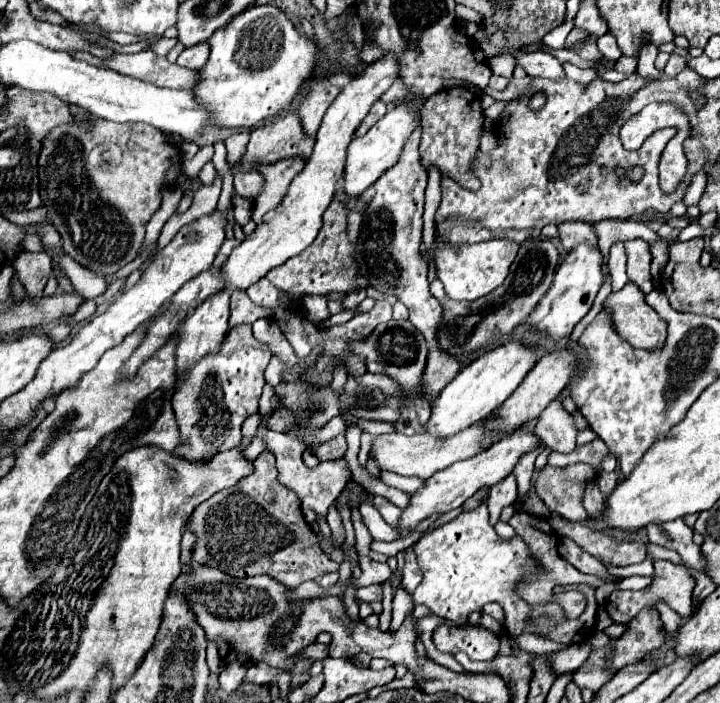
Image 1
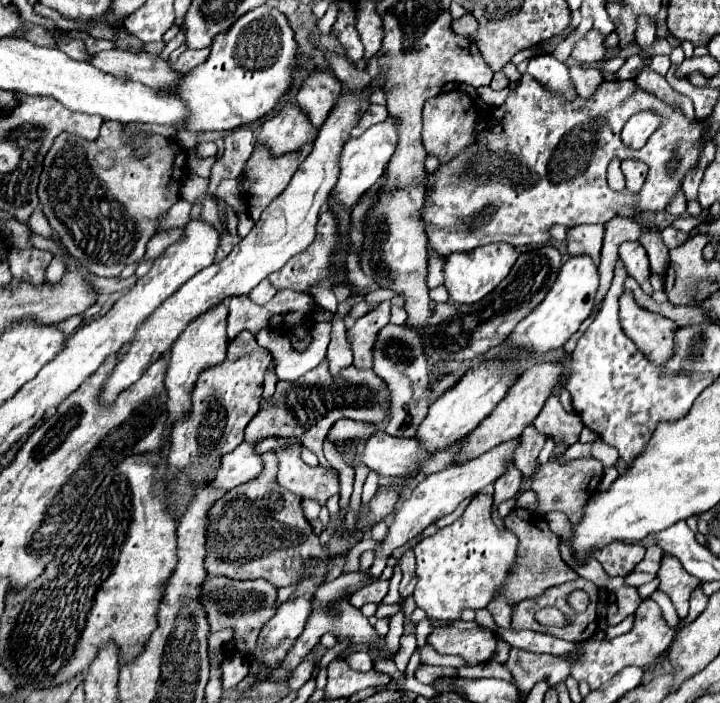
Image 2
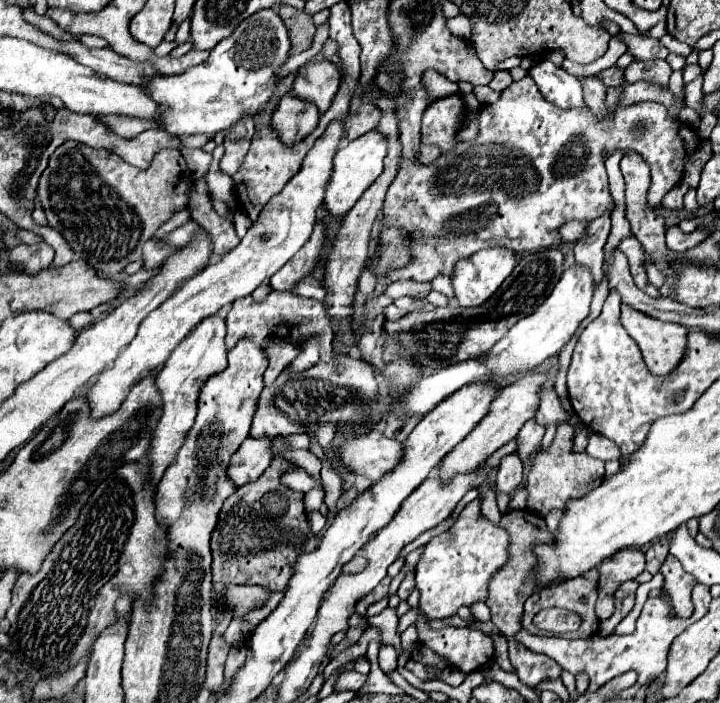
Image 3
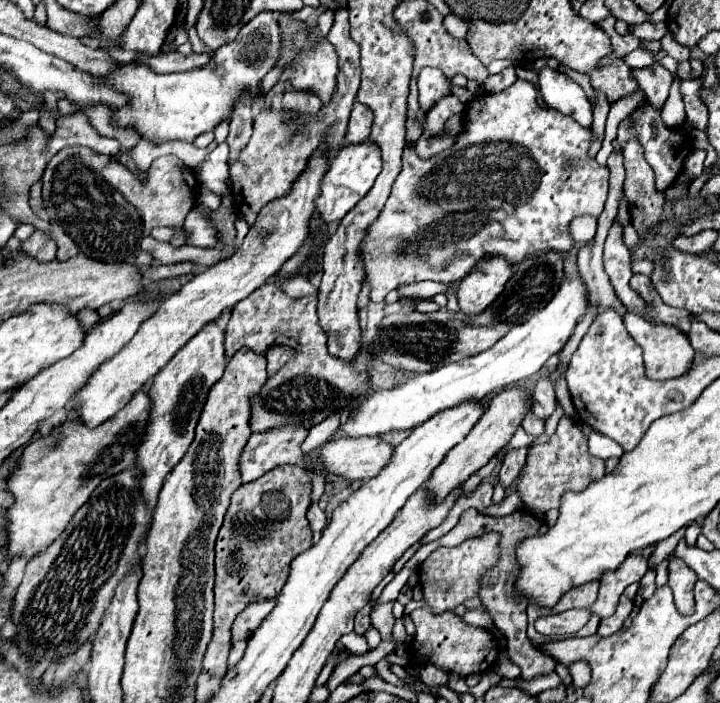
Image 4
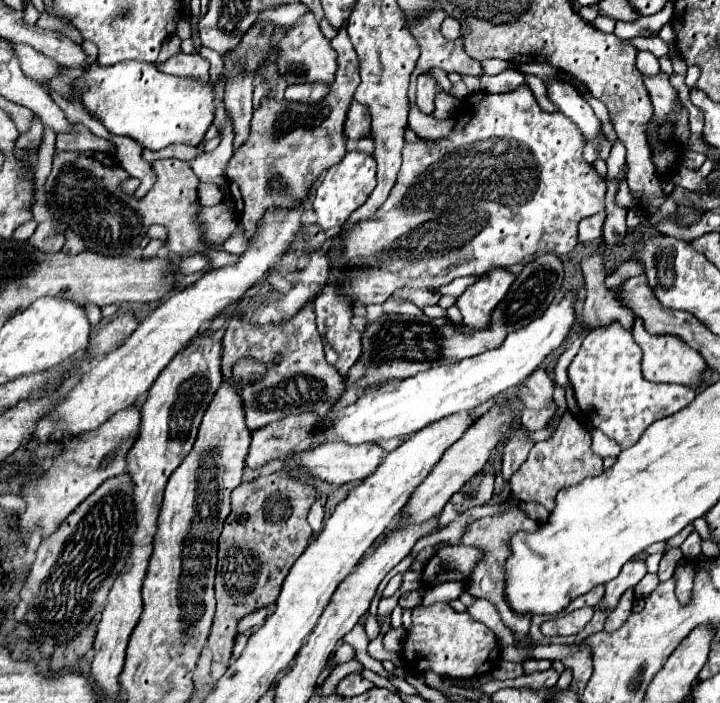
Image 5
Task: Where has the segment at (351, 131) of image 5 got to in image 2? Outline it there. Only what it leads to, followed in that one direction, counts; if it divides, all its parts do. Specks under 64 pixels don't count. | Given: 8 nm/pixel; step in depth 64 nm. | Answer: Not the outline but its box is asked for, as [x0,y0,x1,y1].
[350,104,388,138]

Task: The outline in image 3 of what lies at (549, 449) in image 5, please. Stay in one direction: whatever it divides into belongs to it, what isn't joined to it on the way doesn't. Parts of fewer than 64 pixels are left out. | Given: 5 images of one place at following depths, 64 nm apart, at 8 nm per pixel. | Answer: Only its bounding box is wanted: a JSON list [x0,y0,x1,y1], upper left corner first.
[526,424,604,516]

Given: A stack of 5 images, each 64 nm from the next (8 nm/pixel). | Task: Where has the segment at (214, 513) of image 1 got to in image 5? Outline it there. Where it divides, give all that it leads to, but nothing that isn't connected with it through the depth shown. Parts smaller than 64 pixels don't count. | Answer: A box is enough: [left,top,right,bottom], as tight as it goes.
[208,470,316,662]

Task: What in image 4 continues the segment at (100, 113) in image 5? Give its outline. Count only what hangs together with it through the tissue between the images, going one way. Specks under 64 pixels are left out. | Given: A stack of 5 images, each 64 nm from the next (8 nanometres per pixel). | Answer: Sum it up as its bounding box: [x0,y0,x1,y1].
[102,12,280,144]

